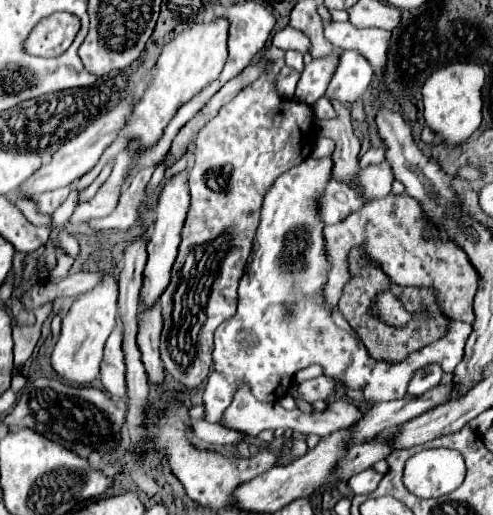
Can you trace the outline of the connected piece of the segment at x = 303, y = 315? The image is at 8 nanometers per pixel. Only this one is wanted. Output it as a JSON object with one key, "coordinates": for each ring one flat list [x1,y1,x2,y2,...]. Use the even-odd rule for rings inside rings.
{"coordinates":[[308,157,300,165,282,173,264,197,262,221,256,231,246,273,240,279,240,287,238,287,238,311,232,319,224,321,214,333,214,371,210,371,208,375,208,383,202,397,206,407,204,419,210,423,220,423,224,411,232,401,232,393,236,391,236,385,240,381,248,381,258,401,274,403,285,395,296,371,312,363,320,363,324,367,324,373,332,377,340,377,340,381,344,381,344,389,348,397,364,403,380,403,380,401,392,401,404,397,410,379,424,365,438,363,447,374,447,381,450,381,456,366,463,359,464,347,472,331,472,326,465,322,448,319,448,333,442,339,426,345,414,355,408,355,402,363,384,363,368,355,362,341,356,337,356,333,352,333,350,325,344,321,338,309,328,309,328,305,318,305,318,287,324,285,324,273,328,273,328,261,324,261,324,237,322,237,324,223,316,213,314,201,316,195,324,191,330,173,332,173,332,159]]}

